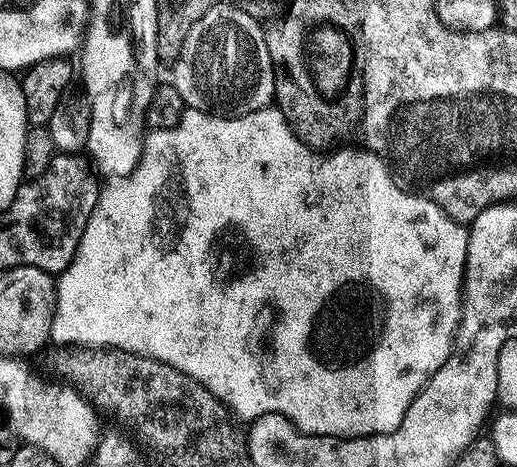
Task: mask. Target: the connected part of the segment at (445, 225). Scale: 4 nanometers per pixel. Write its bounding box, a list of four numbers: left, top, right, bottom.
[49,106,469,438]

